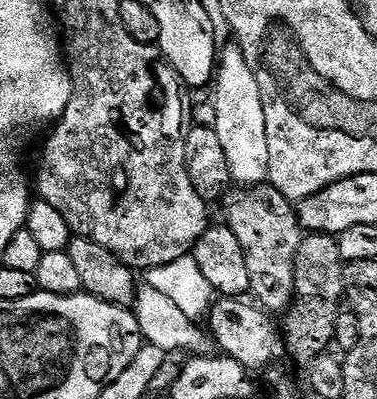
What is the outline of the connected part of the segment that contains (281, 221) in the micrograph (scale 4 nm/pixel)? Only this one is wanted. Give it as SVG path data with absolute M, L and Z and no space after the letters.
M269 184L231 189L225 195L225 202L224 224L232 236L236 236L244 252L250 277L249 293L259 298L261 309L267 312L289 310L294 300L294 261L304 237L295 203L289 202L275 186Z

